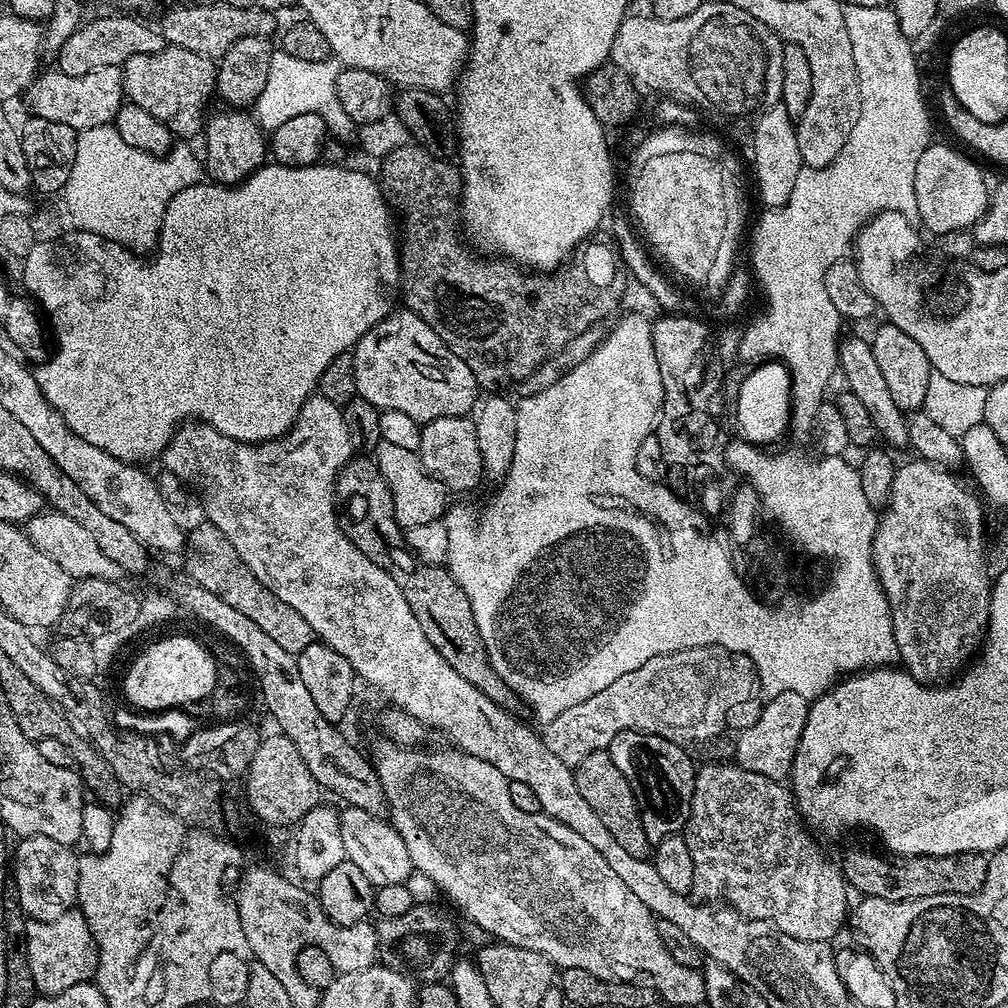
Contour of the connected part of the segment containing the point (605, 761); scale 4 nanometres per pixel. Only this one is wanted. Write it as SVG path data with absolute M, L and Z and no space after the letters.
M607 750L586 754L586 758L582 758L582 762L574 771L582 798L586 798L594 814L602 818L602 826L610 830L614 842L618 842L618 846L622 846L622 850L627 850L634 858L649 859L650 845L646 838L646 830L642 830L642 818L636 805L634 790L630 790L630 782L626 782L622 770L614 766L614 758L610 758Z

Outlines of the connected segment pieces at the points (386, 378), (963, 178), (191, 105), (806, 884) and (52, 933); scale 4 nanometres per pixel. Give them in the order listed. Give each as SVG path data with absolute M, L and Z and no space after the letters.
M393 310L382 322L378 322L367 334L357 342L352 361L354 362L354 378L358 396L383 410L402 410L402 414L410 414L419 424L429 424L434 418L447 416L468 416L477 407L476 392L478 385L470 366L458 358L448 345L434 334L430 326L426 326L423 318L414 311Z
M929 143L928 148L922 150L922 158L918 158L918 166L914 169L914 198L920 215L919 223L925 224L936 236L971 229L988 208L990 184L984 181L983 170L971 155L956 148Z
M167 46L160 53L135 54L124 63L124 92L131 103L154 114L158 122L172 131L173 137L199 137L209 111L208 99L216 92L216 70L217 65L211 56Z
M734 762L728 764L700 764L694 794L690 802L690 818L682 833L686 846L690 846L690 858L694 858L694 886L692 892L701 901L719 902L721 905L733 908L745 920L766 920L781 928L790 938L802 938L802 942L832 942L839 934L840 927L845 927L850 915L850 900L848 904L849 885L839 863L831 864L824 857L824 852L812 841L813 833L806 827L799 810L796 808L796 798L792 795L787 783L766 778L766 774L754 774L754 770L742 770Z
M73 910L53 920L28 920L24 925L24 937L30 958L30 974L34 974L34 986L40 996L57 996L62 994L62 990L70 990L70 986L87 984L95 977L98 966L96 939L87 918L80 911Z

